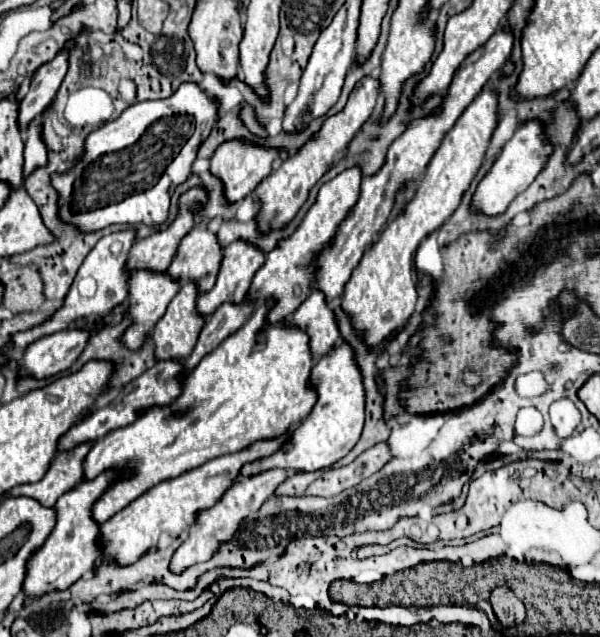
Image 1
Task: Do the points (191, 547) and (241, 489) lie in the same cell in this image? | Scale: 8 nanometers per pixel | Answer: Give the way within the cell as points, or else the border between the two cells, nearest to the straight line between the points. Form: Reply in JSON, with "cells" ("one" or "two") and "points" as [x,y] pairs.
{"cells":"one","points":[[192,543],[240,512]]}

